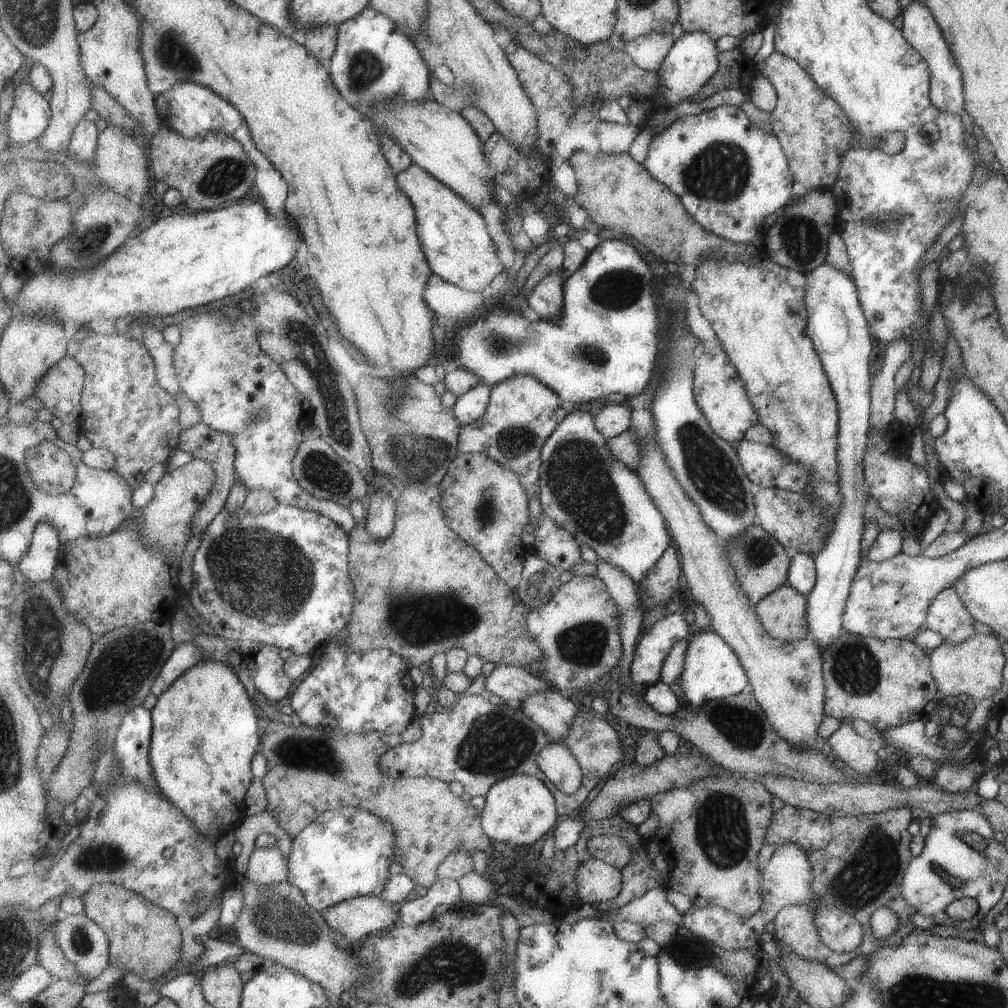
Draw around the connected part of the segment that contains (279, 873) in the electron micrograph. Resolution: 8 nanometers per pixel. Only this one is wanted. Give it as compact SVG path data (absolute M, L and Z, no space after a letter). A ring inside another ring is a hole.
M257 847L251 856L245 879L263 886L275 886L287 881L288 876L288 858L277 851Z

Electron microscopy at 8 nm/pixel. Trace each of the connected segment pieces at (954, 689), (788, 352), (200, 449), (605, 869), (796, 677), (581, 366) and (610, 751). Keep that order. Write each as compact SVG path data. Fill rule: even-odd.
M975 634L960 644L943 642L931 652L931 673L939 696L956 697L965 694L973 702L991 698L1001 686L1001 670L1005 658L999 648L999 640L993 634Z
M707 258L696 270L696 280L690 289L698 295L700 311L719 334L731 362L737 366L743 378L751 402L759 414L760 424L773 434L771 446L781 452L791 464L805 466L809 482L801 490L803 496L810 498L815 510L827 518L827 535L831 534L835 518L846 504L840 489L840 465L838 464L838 412L834 392L829 378L822 368L821 358L813 342L806 333L809 317L803 305L803 289L787 283L787 269L778 266L768 258L753 258L739 262L725 262L717 258Z
M205 423L197 424L191 429L184 430L180 437L178 449L191 453L194 459L205 460L211 462L215 466L217 472L217 480L215 480L215 488L211 490L211 494L207 496L206 501L201 504L199 511L195 514L193 528L193 536L201 534L215 521L215 518L225 508L230 496L234 481L236 480L235 462L237 452L234 446L234 440L227 432L219 432Z
M596 857L580 864L575 872L575 882L578 898L591 906L617 898L624 886L622 870Z
M642 408L633 412L629 430L635 432L641 444L641 456L639 456L641 460L637 472L653 496L655 506L659 508L668 523L673 543L680 552L683 573L692 600L696 604L705 606L705 610L713 618L711 629L721 634L738 654L749 674L753 693L777 736L795 742L803 734L803 738L811 740L807 732L811 734L811 724L813 724L813 740L817 740L815 730L823 720L825 711L823 709L825 682L821 678L822 655L819 654L821 650L819 644L815 644L815 640L809 636L794 642L767 636L762 621L758 618L756 606L751 604L750 597L739 586L735 568L731 565L730 557L727 556L726 543L721 542L719 534L707 524L703 512L699 510L695 500L691 500L689 492L685 492L683 484L671 470L667 456L661 452L657 440L655 416L651 408Z
M603 240L590 252L585 265L566 280L563 318L529 322L521 312L487 306L452 338L450 356L489 386L527 374L573 404L609 394L643 396L657 364L661 340L661 318L651 280L653 270L637 248L621 240Z
M579 710L573 724L571 724L571 730L569 734L565 736L564 741L567 746L567 751L571 752L577 762L581 764L581 770L583 770L583 780L581 780L581 786L573 792L571 795L564 794L558 789L554 789L555 799L558 801L559 815L569 816L577 810L582 810L586 805L586 798L589 796L589 792L599 784L599 781L603 776L606 776L613 772L618 766L629 760L629 752L623 744L623 740L619 738L617 730L607 722L607 717L603 719L595 718L589 712L583 712Z

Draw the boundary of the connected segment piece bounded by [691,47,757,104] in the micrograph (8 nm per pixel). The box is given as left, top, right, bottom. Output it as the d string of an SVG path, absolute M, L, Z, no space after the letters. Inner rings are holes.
M738 47L720 54L720 66L718 72L709 80L706 87L699 95L693 96L691 102L700 104L716 93L737 89L750 94L753 80L757 75L755 62Z

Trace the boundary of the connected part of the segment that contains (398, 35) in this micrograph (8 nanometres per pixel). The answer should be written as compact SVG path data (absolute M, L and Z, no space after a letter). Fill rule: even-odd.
M373 8L339 25L338 44L329 72L343 99L369 117L373 99L403 96L403 100L431 97L431 74L418 45L391 18Z

